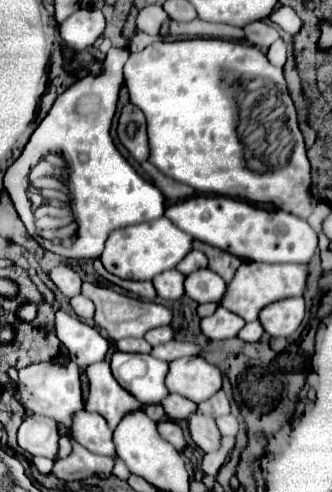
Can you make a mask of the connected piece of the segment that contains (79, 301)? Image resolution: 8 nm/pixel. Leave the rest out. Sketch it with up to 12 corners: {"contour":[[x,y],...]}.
{"contour":[[85,296],[69,300],[73,312],[93,324],[93,304]]}

